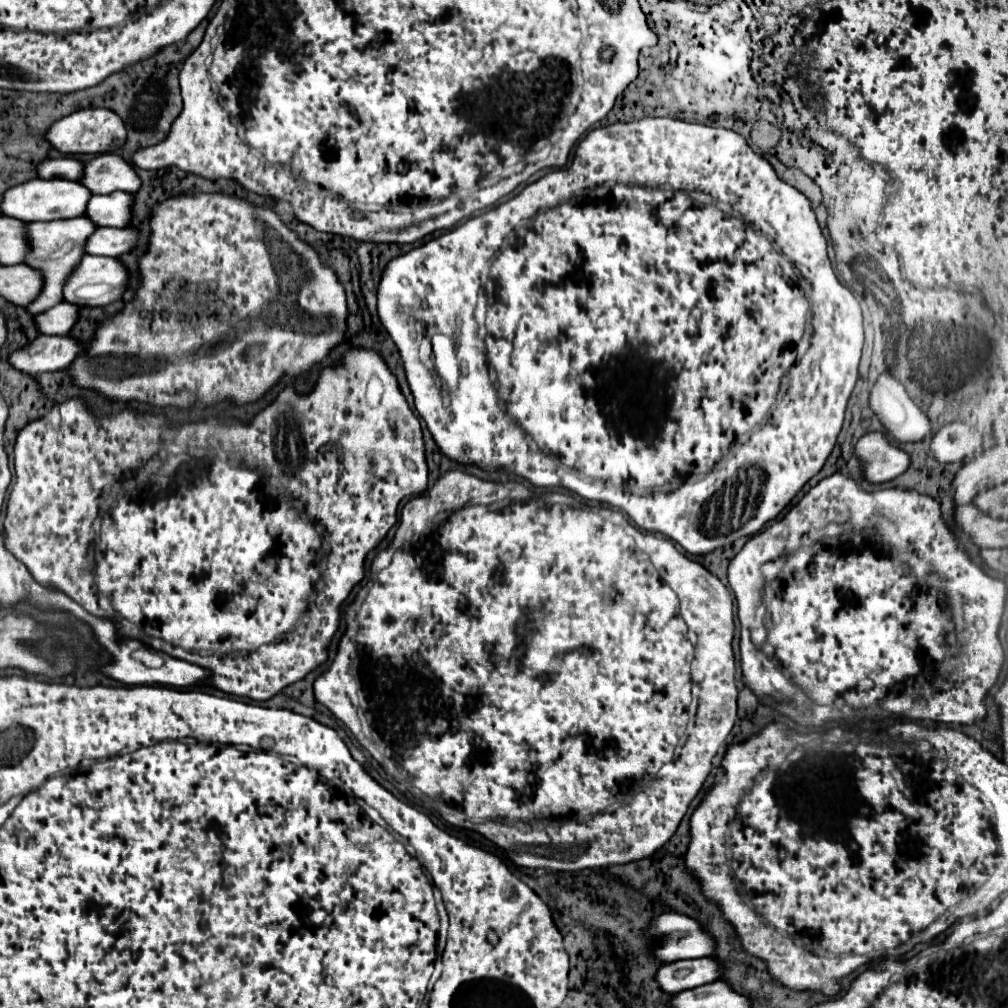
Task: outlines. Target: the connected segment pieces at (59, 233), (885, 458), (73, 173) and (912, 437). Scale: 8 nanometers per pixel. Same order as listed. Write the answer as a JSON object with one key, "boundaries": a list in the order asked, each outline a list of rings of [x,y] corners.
{"boundaries":[[[[78,216],[70,220],[52,220],[52,222],[32,222],[28,226],[30,236],[30,256],[26,264],[32,264],[34,268],[40,268],[44,272],[44,292],[28,306],[28,312],[40,314],[64,298],[64,284],[70,278],[70,274],[76,270],[80,260],[84,258],[86,240],[96,232],[96,224],[88,216]]],[[[884,432],[864,434],[856,444],[856,456],[868,482],[882,484],[904,474],[910,466],[910,454],[900,450]]],[[[64,156],[64,158],[52,158],[44,160],[38,168],[40,178],[68,178],[68,180],[82,180],[84,178],[84,162]]],[[[884,372],[874,384],[870,392],[870,408],[878,414],[894,440],[920,442],[932,436],[928,416],[924,420],[916,418],[918,406],[908,398],[902,384],[890,372]]]]}

